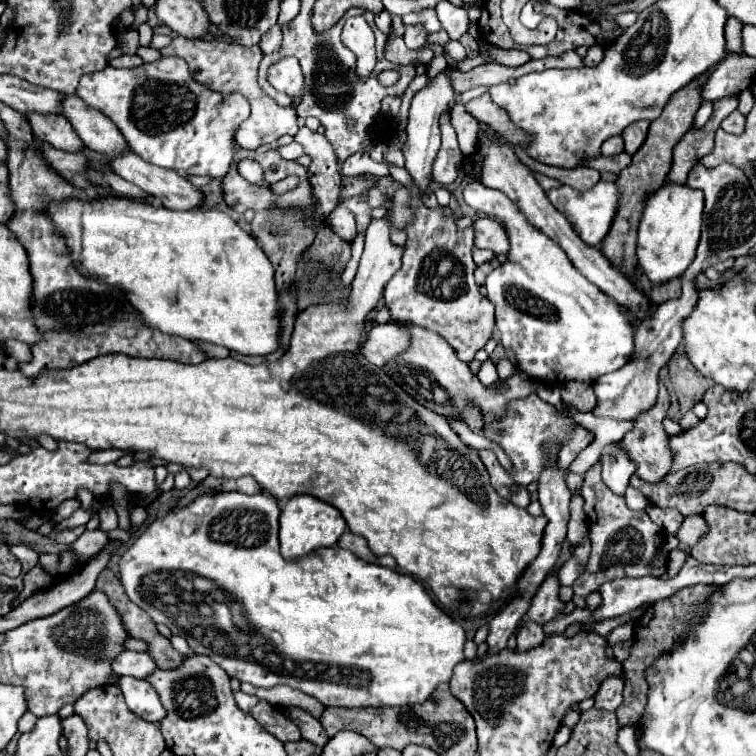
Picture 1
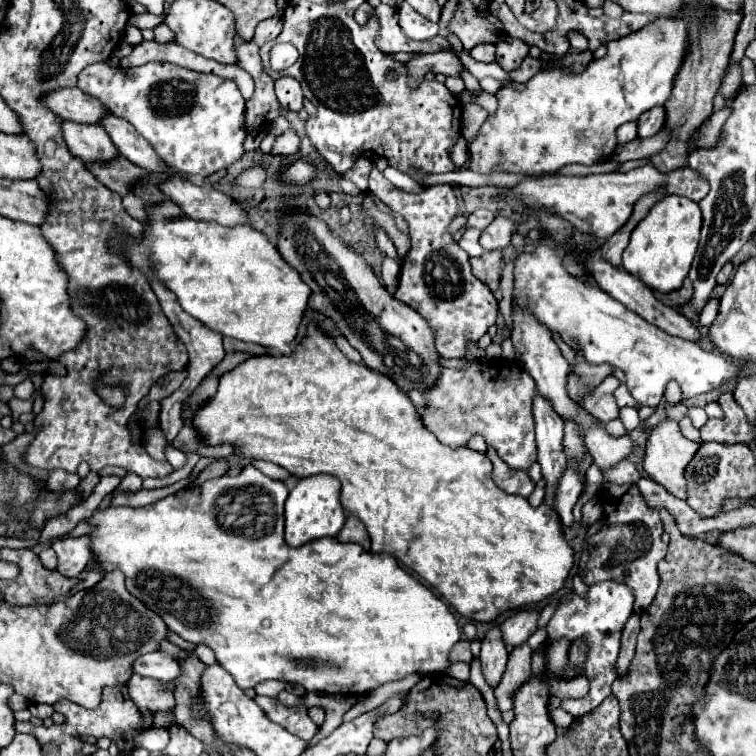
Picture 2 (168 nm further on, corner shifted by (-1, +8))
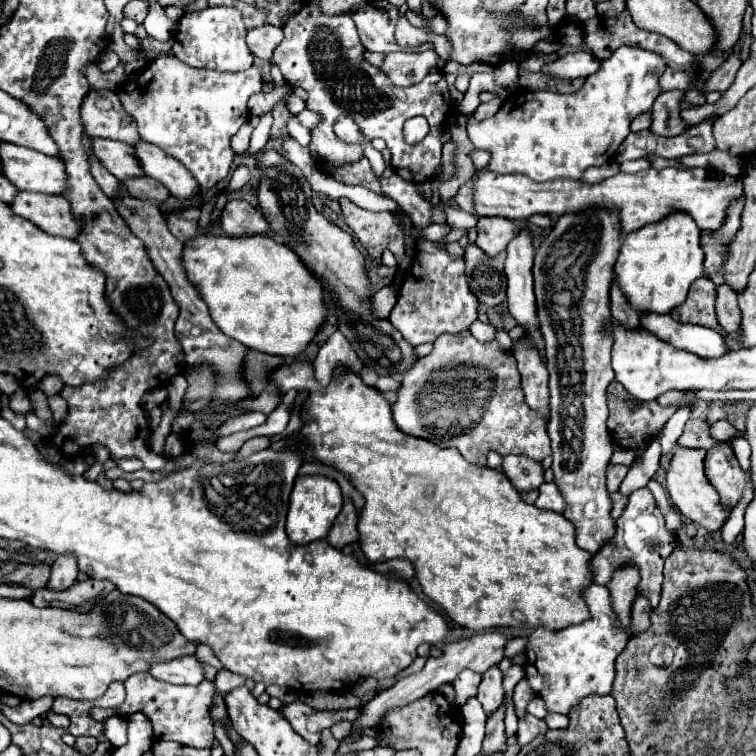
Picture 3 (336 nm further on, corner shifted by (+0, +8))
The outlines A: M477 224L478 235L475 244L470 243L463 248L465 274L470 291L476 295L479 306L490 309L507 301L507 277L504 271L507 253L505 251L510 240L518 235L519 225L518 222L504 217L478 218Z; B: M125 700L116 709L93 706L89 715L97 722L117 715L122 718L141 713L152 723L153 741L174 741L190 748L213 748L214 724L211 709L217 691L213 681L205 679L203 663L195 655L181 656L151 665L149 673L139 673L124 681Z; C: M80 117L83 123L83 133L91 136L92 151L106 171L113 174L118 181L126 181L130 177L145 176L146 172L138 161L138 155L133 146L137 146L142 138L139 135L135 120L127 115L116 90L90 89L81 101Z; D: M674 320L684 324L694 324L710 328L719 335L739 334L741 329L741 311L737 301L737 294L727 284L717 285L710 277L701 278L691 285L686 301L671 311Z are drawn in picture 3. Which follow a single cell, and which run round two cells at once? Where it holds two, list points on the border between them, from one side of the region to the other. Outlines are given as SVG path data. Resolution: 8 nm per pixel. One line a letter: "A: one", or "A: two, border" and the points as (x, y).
A: two, border (474, 244), (488, 255), (495, 255), (504, 251)
B: two, border (149, 673), (157, 679), (175, 684), (197, 684), (205, 679)
C: two, border (91, 137), (101, 136), (116, 139), (132, 146)
D: two, border (717, 287), (714, 310), (718, 323), (727, 333)

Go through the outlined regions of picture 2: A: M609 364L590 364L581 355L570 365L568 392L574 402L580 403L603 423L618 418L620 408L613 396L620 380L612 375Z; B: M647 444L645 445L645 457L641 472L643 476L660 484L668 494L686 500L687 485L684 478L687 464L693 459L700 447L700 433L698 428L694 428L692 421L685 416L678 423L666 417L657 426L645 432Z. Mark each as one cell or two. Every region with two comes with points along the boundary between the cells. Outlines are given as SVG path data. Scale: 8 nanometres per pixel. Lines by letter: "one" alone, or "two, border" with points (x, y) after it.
A: two, border (570, 373), (576, 374), (587, 386), (594, 386), (607, 375), (611, 375)
B: two, border (678, 422), (679, 430), (687, 438), (699, 442)

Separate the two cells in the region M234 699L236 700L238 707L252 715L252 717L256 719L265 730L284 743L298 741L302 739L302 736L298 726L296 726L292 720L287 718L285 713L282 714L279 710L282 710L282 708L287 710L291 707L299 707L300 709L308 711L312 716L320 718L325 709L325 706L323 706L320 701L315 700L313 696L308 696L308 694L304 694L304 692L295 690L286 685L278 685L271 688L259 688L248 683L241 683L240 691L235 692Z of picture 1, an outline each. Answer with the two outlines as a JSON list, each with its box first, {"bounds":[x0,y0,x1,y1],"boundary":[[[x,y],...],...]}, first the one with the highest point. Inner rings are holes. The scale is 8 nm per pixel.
[{"bounds":[240,683,325,718],"boundary":[[[241,683],[240,691],[255,696],[259,700],[265,700],[279,710],[299,707],[316,718],[320,718],[325,709],[325,706],[320,701],[315,700],[313,696],[308,696],[308,694],[286,685],[259,688],[248,683]]]},{"bounds":[234,691,302,743],"boundary":[[[242,691],[235,692],[234,699],[238,707],[252,715],[265,730],[278,740],[288,743],[302,739],[298,726],[287,718],[285,713],[282,714],[269,702],[259,700],[255,696],[245,694]]]}]

